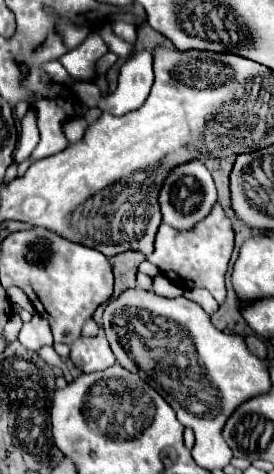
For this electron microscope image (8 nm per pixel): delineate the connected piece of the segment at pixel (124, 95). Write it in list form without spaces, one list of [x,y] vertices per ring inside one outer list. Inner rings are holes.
[[[135,51],[127,59],[127,63],[121,67],[119,85],[113,93],[103,95],[101,89],[95,83],[75,83],[71,89],[73,89],[73,93],[77,93],[79,101],[85,103],[87,107],[97,107],[97,109],[117,117],[117,115],[125,115],[125,113],[133,111],[133,109],[139,109],[147,101],[151,87],[153,87],[153,55],[147,53],[147,51]]]

